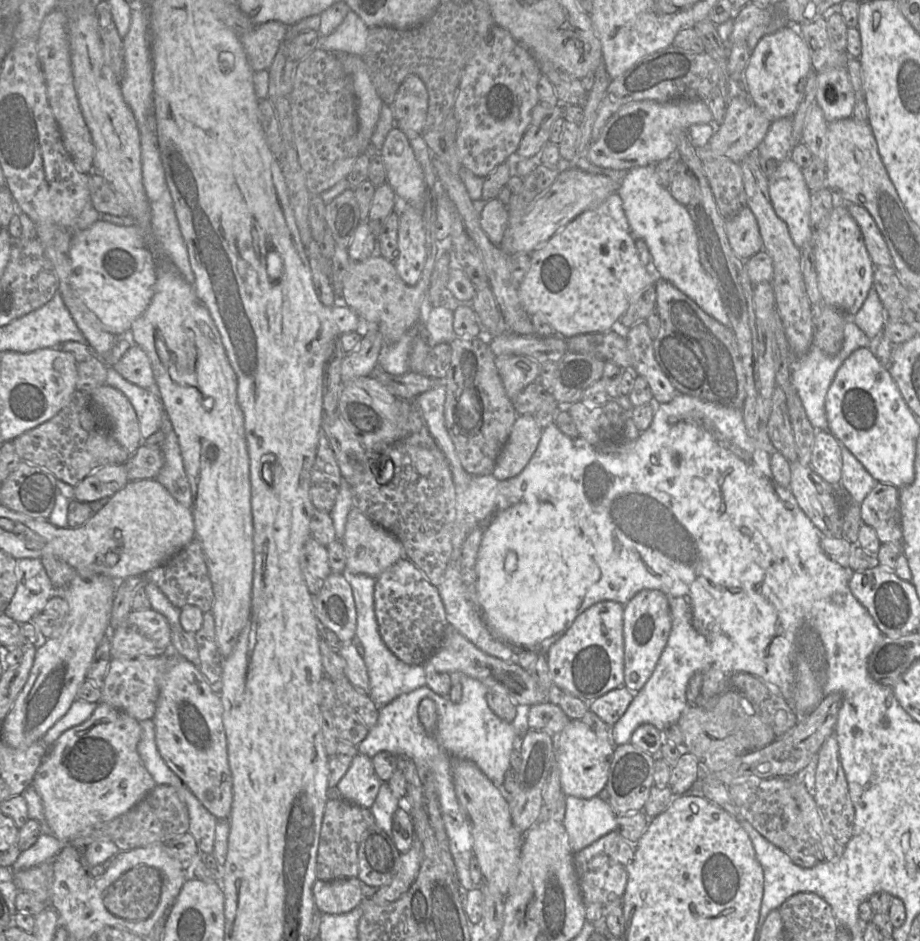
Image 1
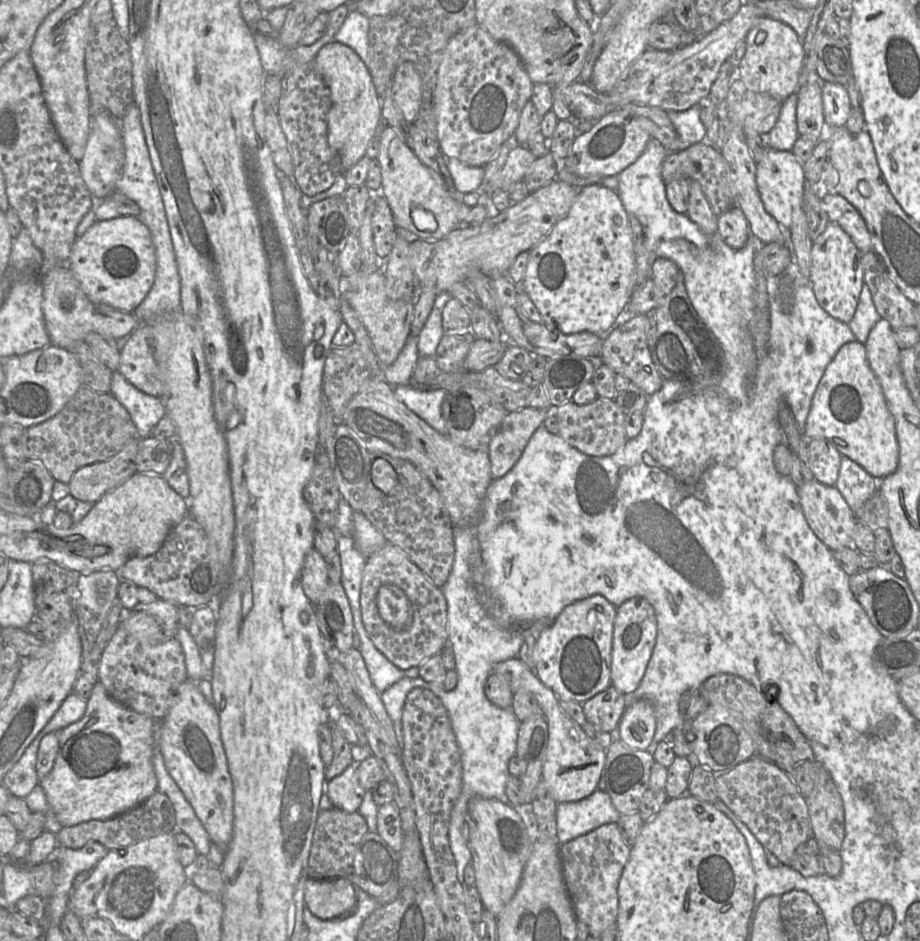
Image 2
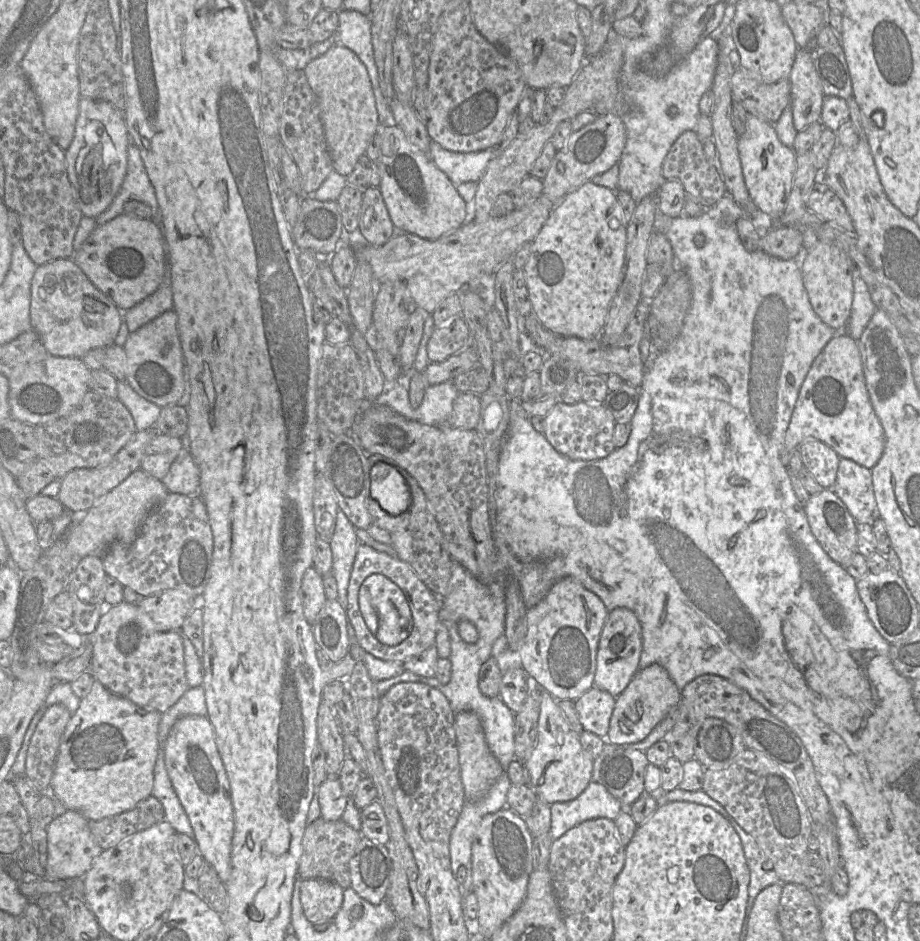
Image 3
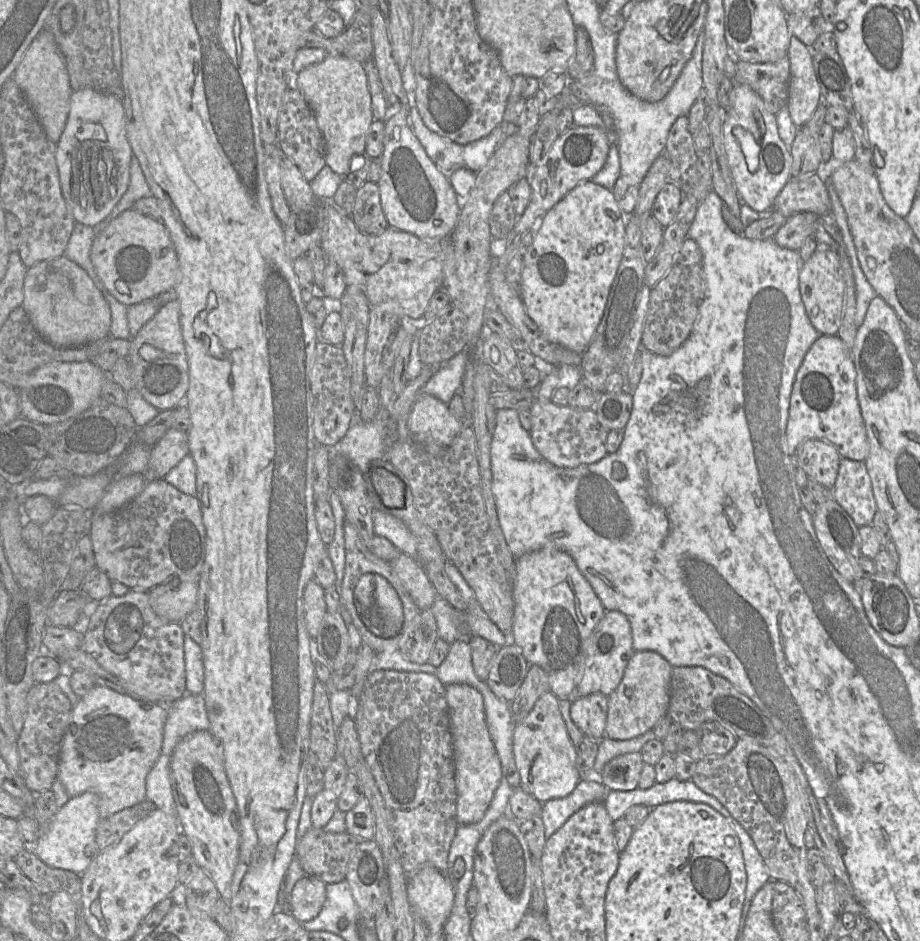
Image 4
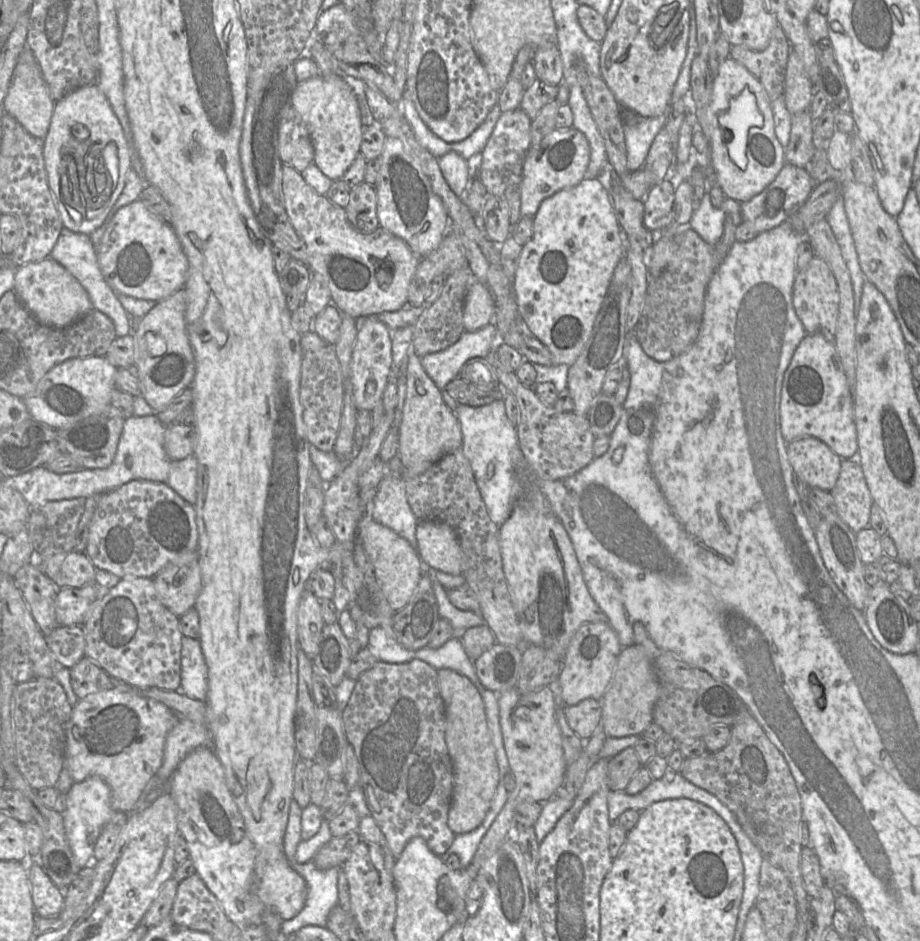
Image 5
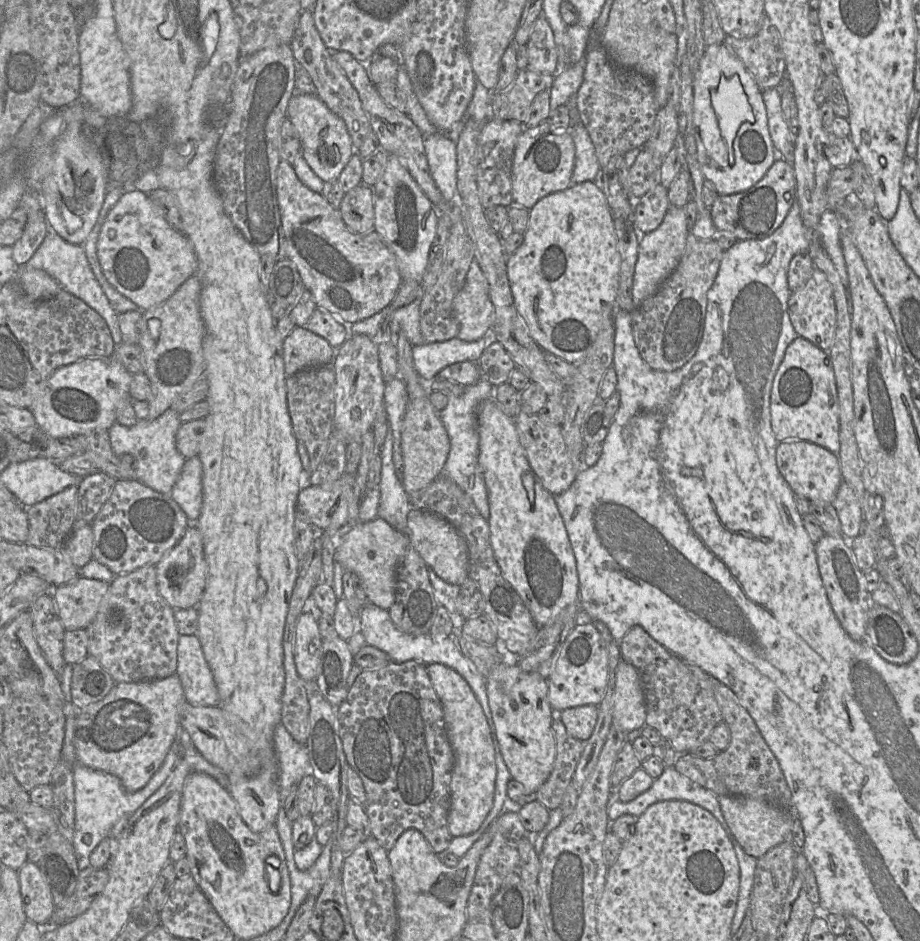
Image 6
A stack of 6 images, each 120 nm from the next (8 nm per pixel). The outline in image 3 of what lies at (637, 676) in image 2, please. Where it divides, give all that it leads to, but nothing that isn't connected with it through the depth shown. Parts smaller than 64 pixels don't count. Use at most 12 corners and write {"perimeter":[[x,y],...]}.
{"perimeter":[[610,610],[593,687],[619,696],[639,670],[642,627]]}

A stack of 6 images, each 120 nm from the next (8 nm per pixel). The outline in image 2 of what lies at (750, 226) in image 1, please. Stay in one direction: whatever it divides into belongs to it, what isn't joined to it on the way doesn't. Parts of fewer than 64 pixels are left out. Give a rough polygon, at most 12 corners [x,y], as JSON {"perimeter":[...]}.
{"perimeter":[[733,206],[717,217],[718,232],[733,249],[743,248],[749,224]]}

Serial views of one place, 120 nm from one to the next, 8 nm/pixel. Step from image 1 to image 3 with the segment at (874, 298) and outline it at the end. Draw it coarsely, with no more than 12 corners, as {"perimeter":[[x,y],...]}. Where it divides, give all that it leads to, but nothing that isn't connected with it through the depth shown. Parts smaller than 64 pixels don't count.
{"perimeter":[[854,268],[846,333],[858,341],[877,309]]}

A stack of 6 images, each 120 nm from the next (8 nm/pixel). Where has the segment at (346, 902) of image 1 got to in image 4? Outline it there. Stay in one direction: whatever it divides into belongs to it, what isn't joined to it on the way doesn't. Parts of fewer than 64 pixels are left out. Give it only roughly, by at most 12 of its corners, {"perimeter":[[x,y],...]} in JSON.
{"perimeter":[[305,875],[291,892],[291,915],[318,916],[327,884]]}

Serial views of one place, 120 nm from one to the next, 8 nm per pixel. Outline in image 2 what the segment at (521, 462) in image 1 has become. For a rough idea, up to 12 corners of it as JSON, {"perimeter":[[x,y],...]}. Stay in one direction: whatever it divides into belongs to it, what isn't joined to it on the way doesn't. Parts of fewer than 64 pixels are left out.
{"perimeter":[[549,409],[506,414],[488,446],[492,480],[516,465]]}

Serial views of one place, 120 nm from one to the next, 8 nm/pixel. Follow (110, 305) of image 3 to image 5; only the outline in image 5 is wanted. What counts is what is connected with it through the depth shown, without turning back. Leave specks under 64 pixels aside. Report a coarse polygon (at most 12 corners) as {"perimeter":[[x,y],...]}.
{"perimeter":[[50,257],[17,267],[14,290],[47,326],[94,309]]}

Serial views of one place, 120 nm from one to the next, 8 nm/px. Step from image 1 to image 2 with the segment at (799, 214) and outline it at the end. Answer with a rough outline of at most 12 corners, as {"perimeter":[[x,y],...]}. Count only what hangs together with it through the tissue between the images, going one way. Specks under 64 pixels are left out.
{"perimeter":[[768,147],[756,163],[765,210],[783,229],[802,204],[803,164]]}

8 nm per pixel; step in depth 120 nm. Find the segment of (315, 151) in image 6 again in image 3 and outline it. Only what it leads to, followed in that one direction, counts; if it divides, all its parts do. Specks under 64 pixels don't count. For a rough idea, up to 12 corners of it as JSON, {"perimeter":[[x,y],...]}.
{"perimeter":[[335,44],[304,73],[333,170],[381,128],[367,69]]}

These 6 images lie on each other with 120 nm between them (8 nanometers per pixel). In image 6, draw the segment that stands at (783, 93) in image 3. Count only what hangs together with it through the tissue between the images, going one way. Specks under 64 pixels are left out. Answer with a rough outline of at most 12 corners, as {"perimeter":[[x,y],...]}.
{"perimeter":[[767,14],[755,36],[726,35],[761,90],[785,81],[779,32]]}

